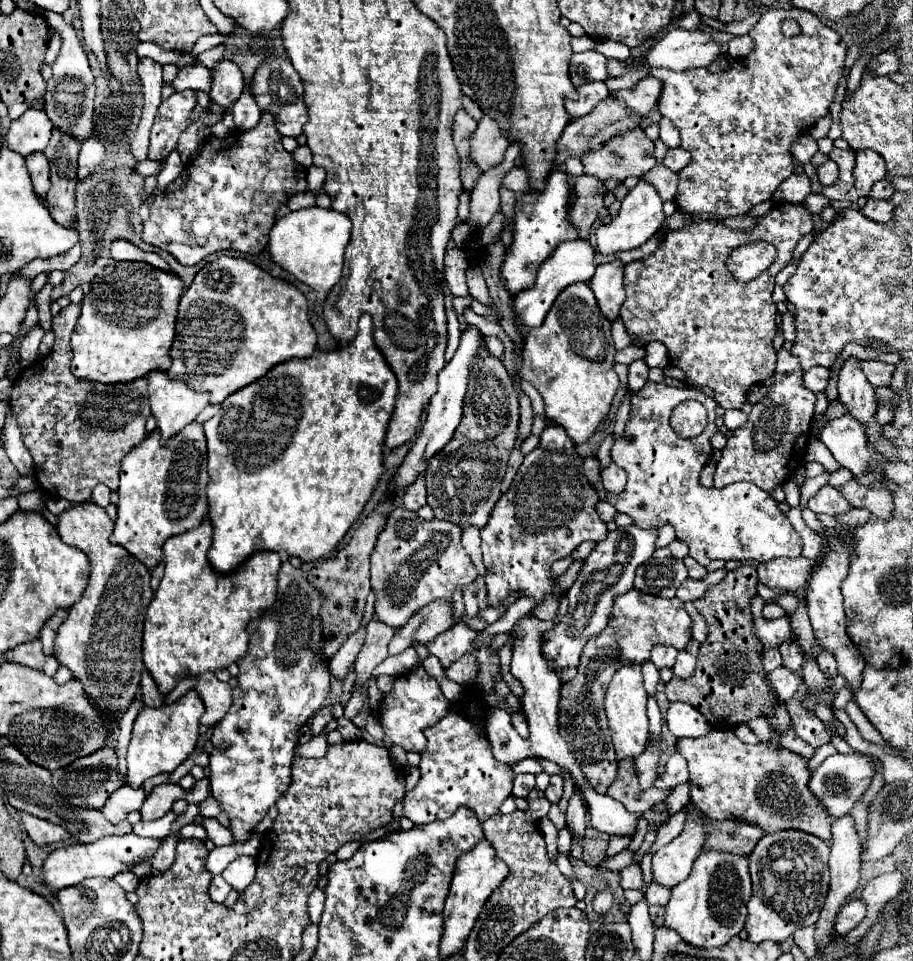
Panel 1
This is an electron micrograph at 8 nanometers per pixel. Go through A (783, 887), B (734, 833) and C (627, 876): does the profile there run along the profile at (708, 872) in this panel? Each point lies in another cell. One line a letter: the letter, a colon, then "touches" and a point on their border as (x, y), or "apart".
A: touches (751, 891)
B: touches (725, 852)
C: apart

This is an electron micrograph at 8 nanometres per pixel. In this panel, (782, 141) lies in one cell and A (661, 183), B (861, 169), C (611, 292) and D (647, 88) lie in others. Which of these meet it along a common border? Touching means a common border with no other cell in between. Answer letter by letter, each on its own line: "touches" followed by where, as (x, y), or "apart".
A: touches (677, 185)
B: apart
C: apart
D: touches (662, 86)

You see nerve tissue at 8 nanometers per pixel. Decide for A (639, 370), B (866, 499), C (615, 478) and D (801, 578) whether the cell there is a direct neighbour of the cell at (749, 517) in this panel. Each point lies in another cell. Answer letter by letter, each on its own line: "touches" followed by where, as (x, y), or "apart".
A: touches (640, 388)
B: apart
C: touches (626, 478)
D: touches (778, 558)

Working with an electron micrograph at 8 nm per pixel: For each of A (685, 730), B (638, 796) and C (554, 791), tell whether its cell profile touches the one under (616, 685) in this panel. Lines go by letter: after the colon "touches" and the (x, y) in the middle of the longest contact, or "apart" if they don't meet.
A: apart
B: touches (625, 759)
C: apart

